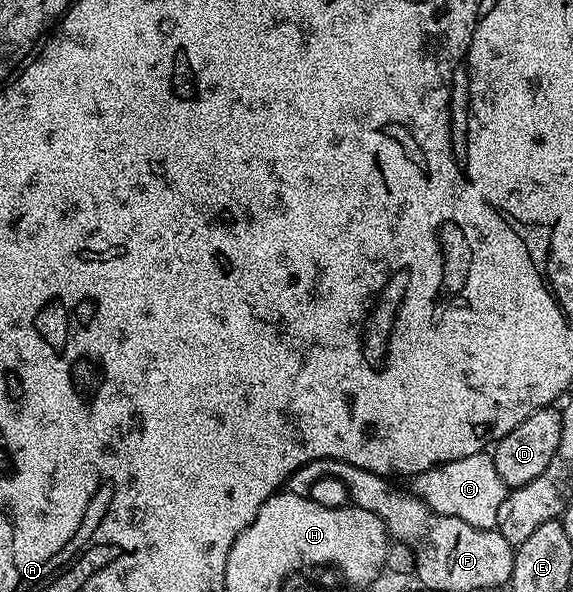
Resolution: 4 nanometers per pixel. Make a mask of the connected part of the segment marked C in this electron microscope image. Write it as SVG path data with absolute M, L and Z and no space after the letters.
M487 452L466 455L466 459L454 459L424 473L417 473L411 485L411 492L425 501L435 513L457 517L470 523L470 527L479 529L496 528L498 507L502 507L502 499L506 499L509 491L502 479L498 479L498 467L494 467Z

